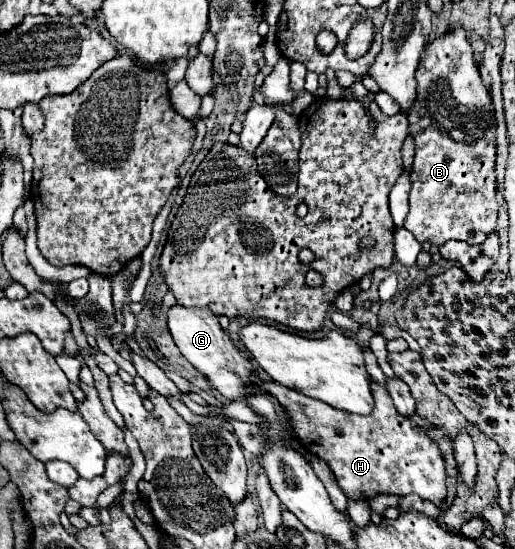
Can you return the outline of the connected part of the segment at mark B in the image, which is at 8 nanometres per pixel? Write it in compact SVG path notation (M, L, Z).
M453 30L433 40L417 68L417 100L407 114L409 132L415 138L415 162L411 170L409 214L405 228L413 232L417 242L431 242L441 246L447 240L463 240L467 244L481 244L497 226L495 200L495 108L485 90L479 68L473 60L473 50L463 30Z

